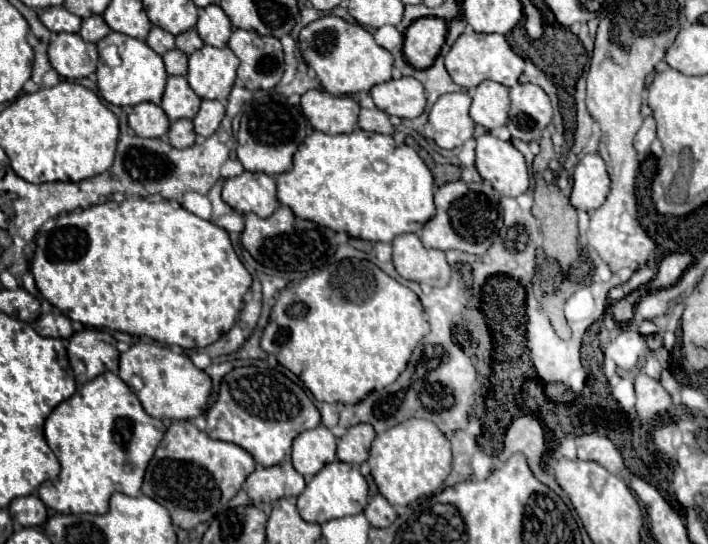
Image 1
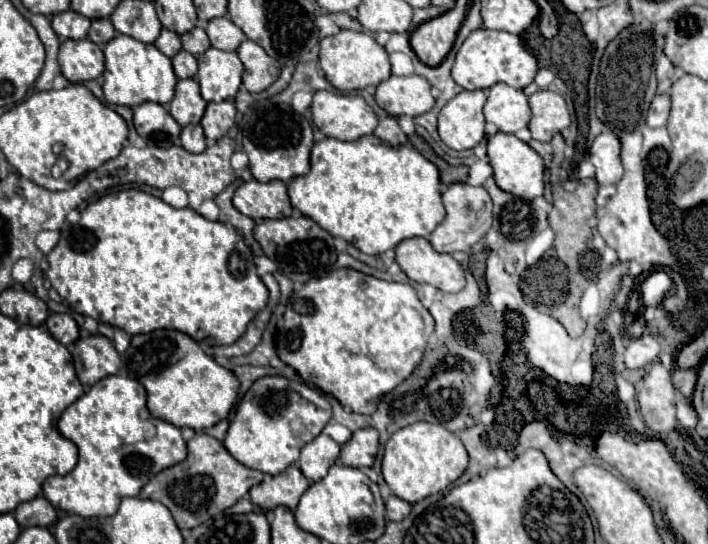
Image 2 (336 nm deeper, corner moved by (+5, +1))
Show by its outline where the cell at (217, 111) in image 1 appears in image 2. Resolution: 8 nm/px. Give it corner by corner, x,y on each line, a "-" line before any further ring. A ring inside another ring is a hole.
223,100
223,102
209,102
201,126
205,130
205,136
209,140
219,140
221,136
227,134
227,130
235,124
235,104
233,100

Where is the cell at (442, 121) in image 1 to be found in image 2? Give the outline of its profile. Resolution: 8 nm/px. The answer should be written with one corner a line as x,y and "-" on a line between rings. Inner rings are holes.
463,90
439,112
439,136
453,150
469,150
485,138
483,90

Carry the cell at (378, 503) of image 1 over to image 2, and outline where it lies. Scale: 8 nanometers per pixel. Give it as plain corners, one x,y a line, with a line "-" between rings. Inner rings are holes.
391,496
389,502
385,504
385,508
387,508
387,518
393,520
393,522
401,522
411,512
411,504
401,500
401,498
397,498
397,496

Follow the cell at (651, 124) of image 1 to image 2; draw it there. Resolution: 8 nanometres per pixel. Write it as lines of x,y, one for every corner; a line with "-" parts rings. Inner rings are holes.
657,94
649,106
649,114
647,114
647,126
651,128
659,128
667,124
669,118
669,110
671,110
671,98
669,94

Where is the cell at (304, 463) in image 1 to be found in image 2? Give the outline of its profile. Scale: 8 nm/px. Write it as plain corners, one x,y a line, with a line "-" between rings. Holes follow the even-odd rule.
319,434
313,442
305,444
305,448
301,450
299,468
305,474
305,478
317,482
327,474
329,466
337,462
339,452
341,448
337,442
333,442
333,438
329,438
327,434

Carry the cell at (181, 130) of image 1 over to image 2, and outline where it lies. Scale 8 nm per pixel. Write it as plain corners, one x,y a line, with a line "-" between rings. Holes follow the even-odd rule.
189,124
181,132
181,146
189,152
203,152
207,148
201,124

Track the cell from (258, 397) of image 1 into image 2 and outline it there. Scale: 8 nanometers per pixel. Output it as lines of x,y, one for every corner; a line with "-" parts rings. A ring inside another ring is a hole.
265,376
257,380
237,408
223,444
229,454
247,468
265,474
279,474
299,460
299,450
319,436
325,424
331,420
331,406
321,392
303,382
291,382
291,390
285,388
287,382
289,380
283,376

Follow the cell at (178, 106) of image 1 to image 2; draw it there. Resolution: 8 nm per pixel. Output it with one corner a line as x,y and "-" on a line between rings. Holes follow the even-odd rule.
193,78
179,80
175,88
175,98
169,104
169,112
177,120
177,124
179,126
199,124
205,114
205,108
207,102
201,98
197,82

